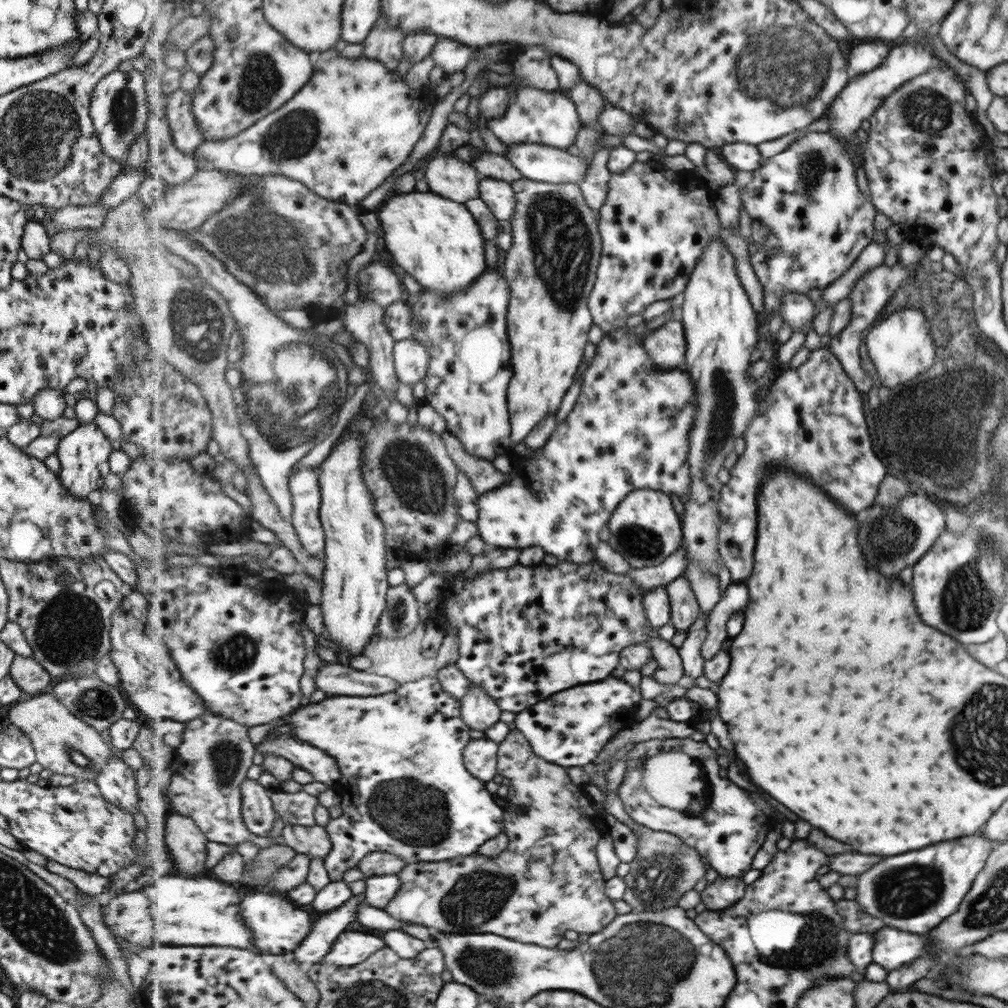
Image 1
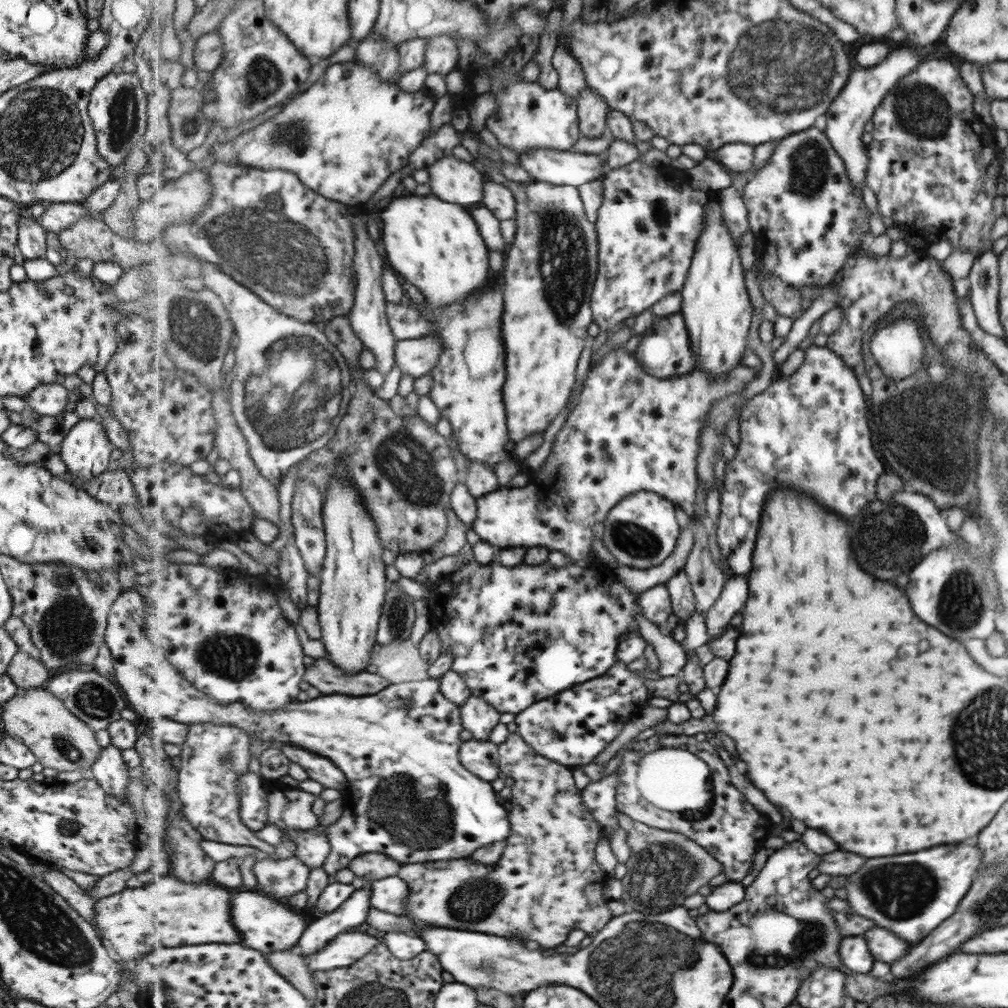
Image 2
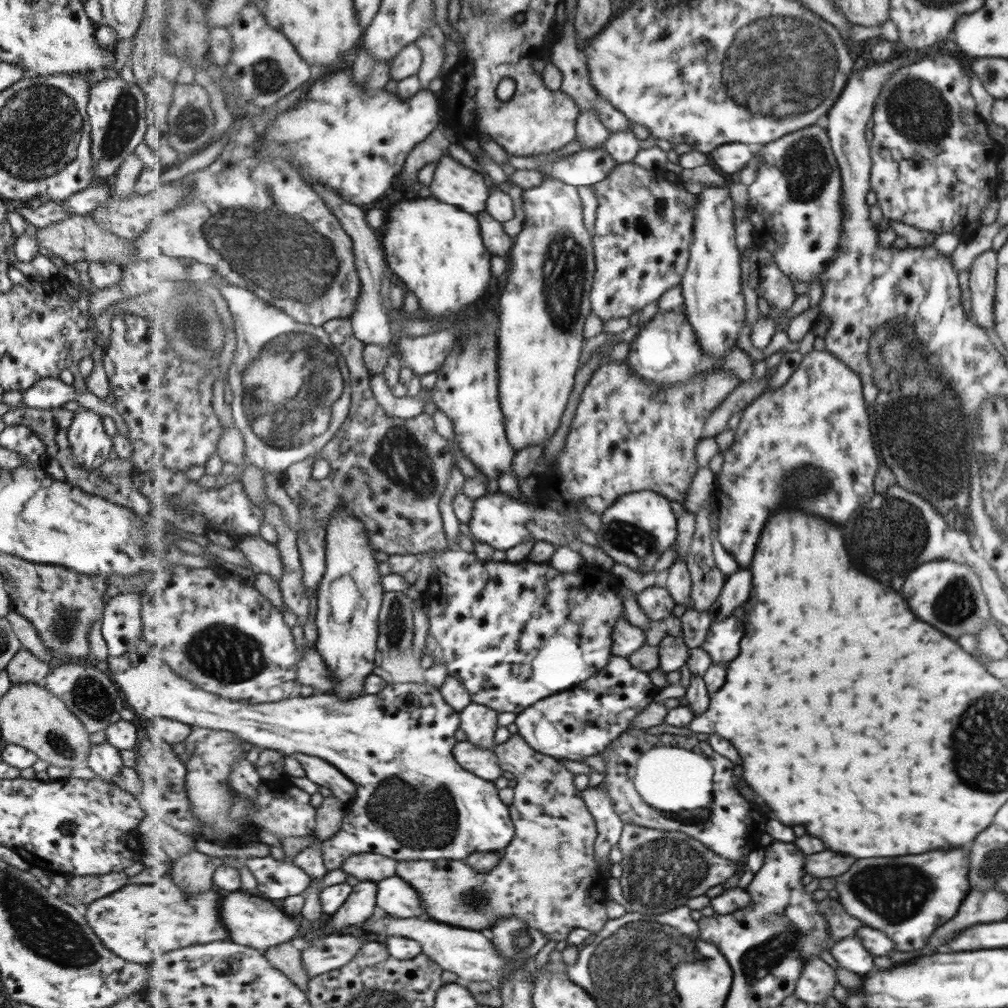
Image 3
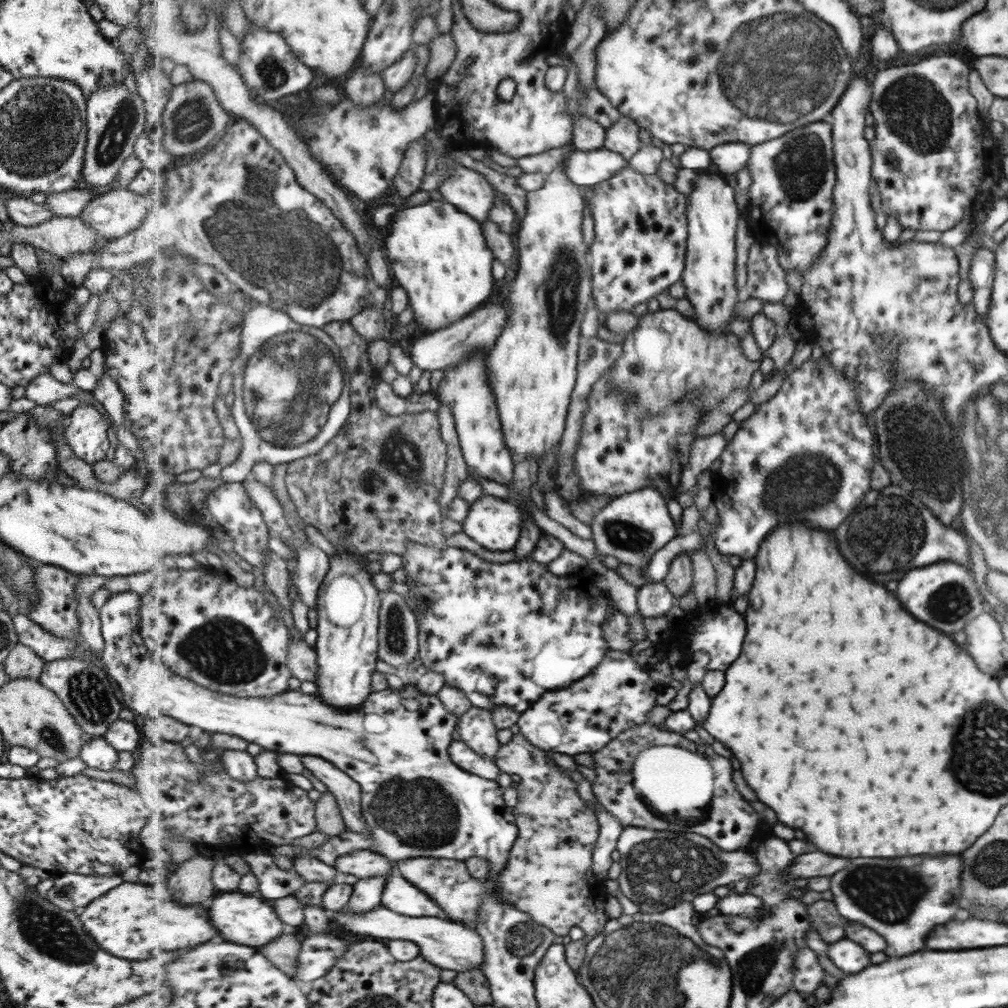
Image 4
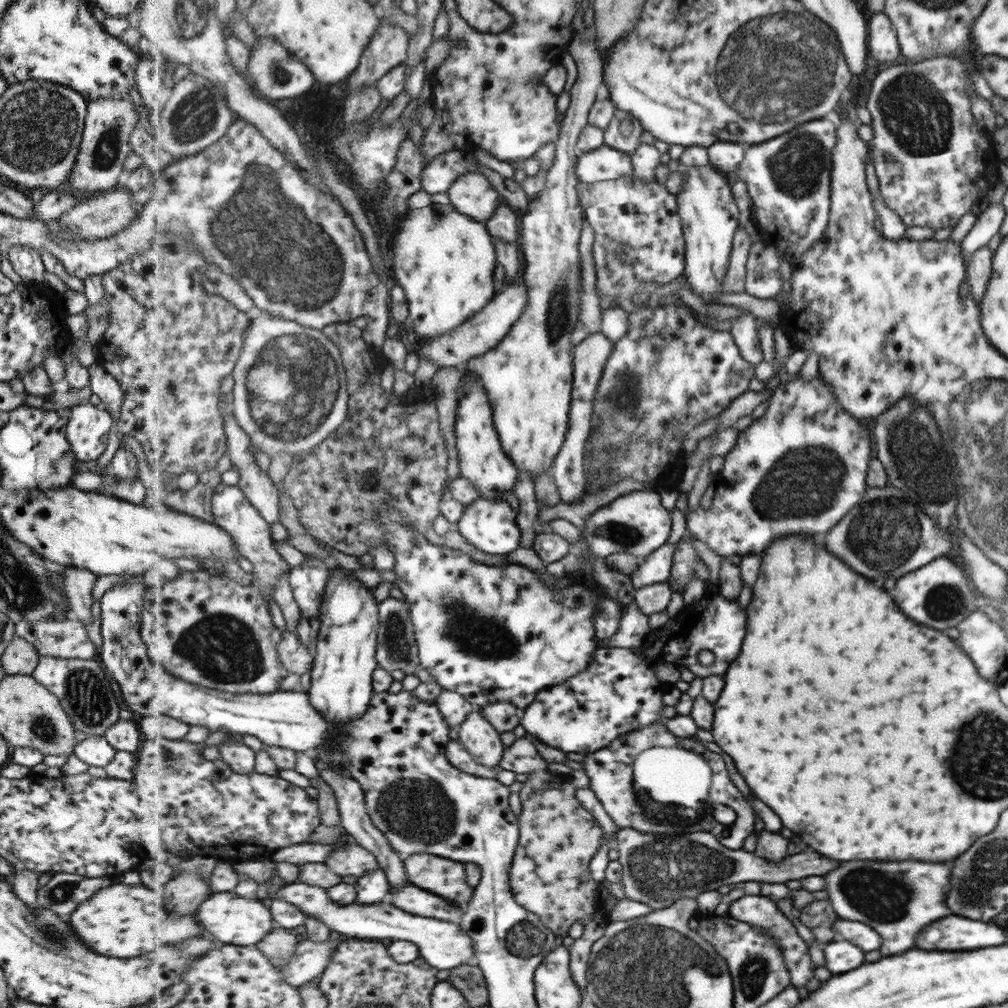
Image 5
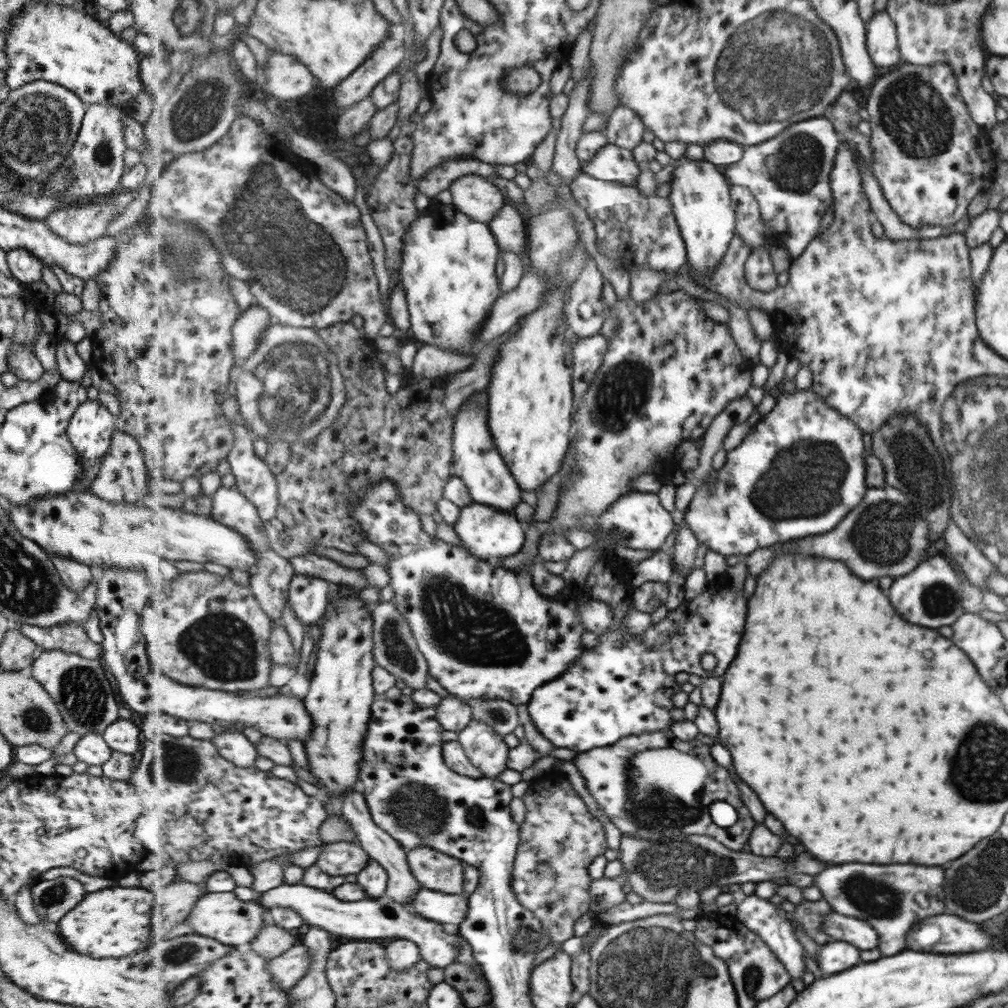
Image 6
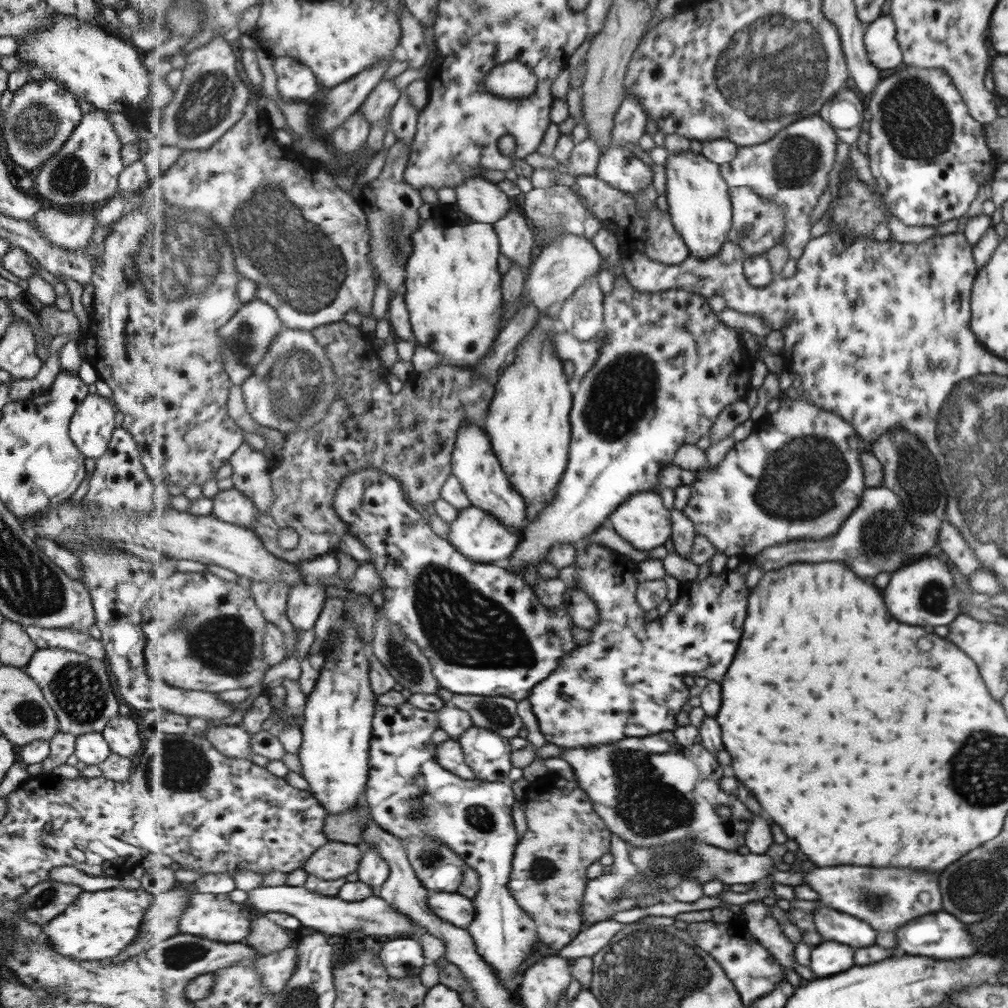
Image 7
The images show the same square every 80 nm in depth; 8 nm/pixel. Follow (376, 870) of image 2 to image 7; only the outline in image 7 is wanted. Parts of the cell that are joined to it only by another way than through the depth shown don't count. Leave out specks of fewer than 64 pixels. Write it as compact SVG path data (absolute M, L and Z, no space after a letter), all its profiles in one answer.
M333 841L322 846L304 865L304 869L313 876L325 880L337 880L358 872L363 860L362 845L351 845Z

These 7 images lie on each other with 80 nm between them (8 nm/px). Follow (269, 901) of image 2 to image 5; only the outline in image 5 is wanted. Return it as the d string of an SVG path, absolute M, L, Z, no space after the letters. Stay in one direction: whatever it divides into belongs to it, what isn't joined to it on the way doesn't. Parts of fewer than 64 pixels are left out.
M219 892L201 904L197 918L202 928L205 928L206 934L220 944L251 947L261 942L271 930L277 927L271 907L263 902L266 901L247 899L231 892Z

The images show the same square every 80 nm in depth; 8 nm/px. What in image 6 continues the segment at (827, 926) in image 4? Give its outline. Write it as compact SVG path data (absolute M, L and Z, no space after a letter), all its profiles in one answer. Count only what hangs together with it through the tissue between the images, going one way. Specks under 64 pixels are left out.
M817 900L817 902L801 902L792 916L794 923L798 923L802 926L805 933L816 943L821 946L825 942L831 942L829 935L822 931L821 923L822 916L831 911L831 908L823 900Z

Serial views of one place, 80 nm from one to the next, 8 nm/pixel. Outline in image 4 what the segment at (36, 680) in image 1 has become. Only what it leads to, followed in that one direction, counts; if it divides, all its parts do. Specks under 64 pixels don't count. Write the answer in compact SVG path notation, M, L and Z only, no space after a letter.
M17 642L3 659L1 665L9 679L30 678L38 680L44 661L28 646Z

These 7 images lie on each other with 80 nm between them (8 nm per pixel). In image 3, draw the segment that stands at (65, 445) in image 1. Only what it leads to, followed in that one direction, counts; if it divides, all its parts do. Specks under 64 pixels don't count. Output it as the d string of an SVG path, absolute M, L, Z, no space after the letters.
M80 408L73 413L73 420L67 429L66 439L74 461L81 468L95 472L107 460L112 440L103 431L102 420L95 412Z

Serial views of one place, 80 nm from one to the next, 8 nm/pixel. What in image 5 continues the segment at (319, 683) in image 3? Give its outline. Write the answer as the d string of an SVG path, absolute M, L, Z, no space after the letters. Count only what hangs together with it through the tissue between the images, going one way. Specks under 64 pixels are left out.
M283 631L278 644L281 662L288 672L305 674L313 668L315 649L309 650L301 643L299 636L290 631Z

